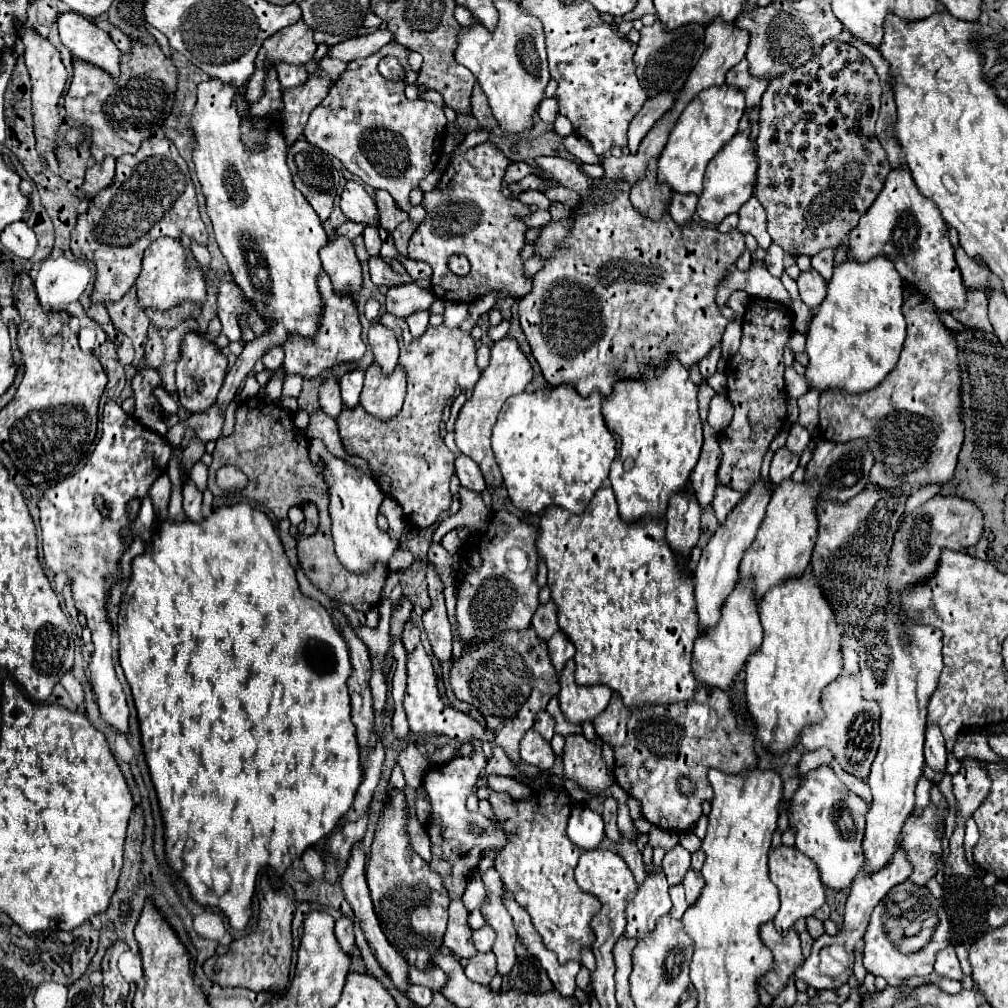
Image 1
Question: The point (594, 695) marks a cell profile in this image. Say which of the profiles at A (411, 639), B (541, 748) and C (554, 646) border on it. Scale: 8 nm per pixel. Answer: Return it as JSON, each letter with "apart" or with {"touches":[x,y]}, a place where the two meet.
{"A":"apart","B":"apart","C":{"touches":[564,664]}}

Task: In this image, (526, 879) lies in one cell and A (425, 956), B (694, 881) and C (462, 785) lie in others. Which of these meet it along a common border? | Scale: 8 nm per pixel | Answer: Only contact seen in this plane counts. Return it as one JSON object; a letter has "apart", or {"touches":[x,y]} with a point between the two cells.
{"A":"apart","B":"apart","C":{"touches":[506,838]}}

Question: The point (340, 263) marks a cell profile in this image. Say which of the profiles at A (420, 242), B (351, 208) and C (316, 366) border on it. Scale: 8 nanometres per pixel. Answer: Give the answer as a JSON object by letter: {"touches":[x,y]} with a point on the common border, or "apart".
{"A":"apart","B":"apart","C":{"touches":[333,285]}}

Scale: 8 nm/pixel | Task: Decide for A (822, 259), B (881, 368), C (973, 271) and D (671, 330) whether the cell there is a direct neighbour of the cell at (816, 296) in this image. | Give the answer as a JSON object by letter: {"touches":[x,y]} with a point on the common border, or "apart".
{"A":{"touches":[819,273]},"B":{"touches":[825,295]},"C":"apart","D":"apart"}

